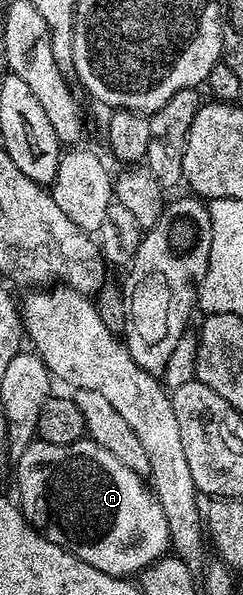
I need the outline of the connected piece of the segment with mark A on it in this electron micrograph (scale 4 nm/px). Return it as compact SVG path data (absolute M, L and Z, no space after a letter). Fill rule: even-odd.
M33 440L16 462L16 490L20 493L18 505L24 519L43 536L68 550L78 560L98 568L115 578L139 575L151 562L169 553L170 528L166 524L166 512L144 482L119 458L96 442L81 440L74 444L50 444Z

